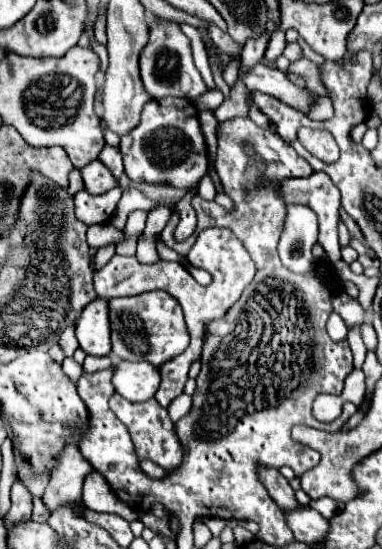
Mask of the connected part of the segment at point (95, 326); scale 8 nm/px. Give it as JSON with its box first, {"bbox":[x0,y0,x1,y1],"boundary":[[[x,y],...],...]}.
{"bbox":[76,297,110,355],"boundary":[[[96,297],[88,303],[76,321],[76,337],[80,347],[88,355],[108,355],[110,353],[110,319],[108,319],[108,299]]]}

